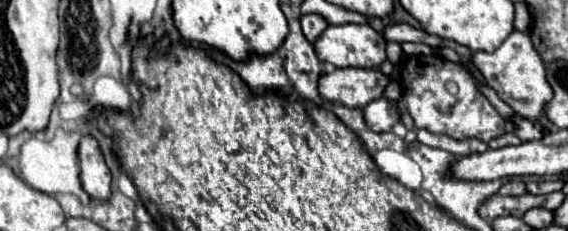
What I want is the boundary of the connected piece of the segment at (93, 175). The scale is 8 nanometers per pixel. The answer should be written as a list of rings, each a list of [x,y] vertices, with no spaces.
[[[82,135],[78,145],[80,181],[84,191],[94,199],[110,197],[110,169],[104,161],[102,149],[92,135]]]

